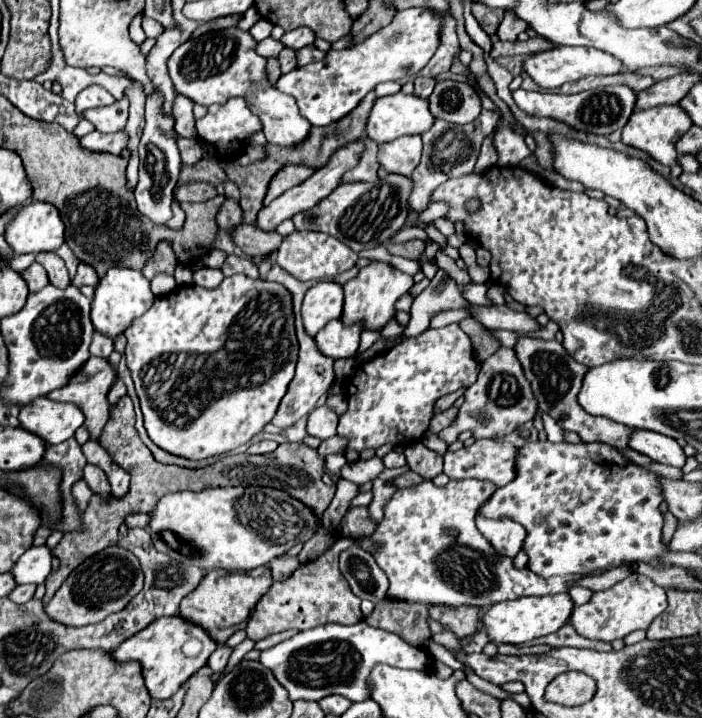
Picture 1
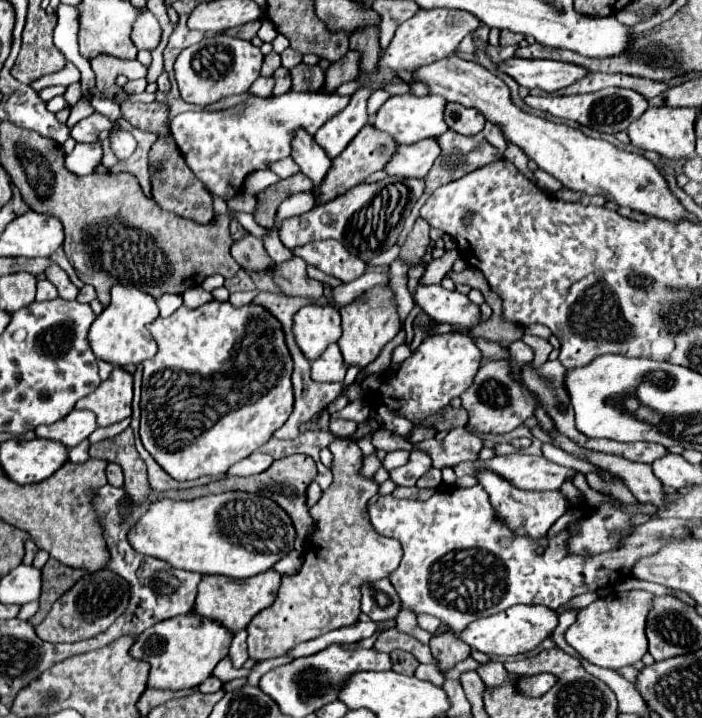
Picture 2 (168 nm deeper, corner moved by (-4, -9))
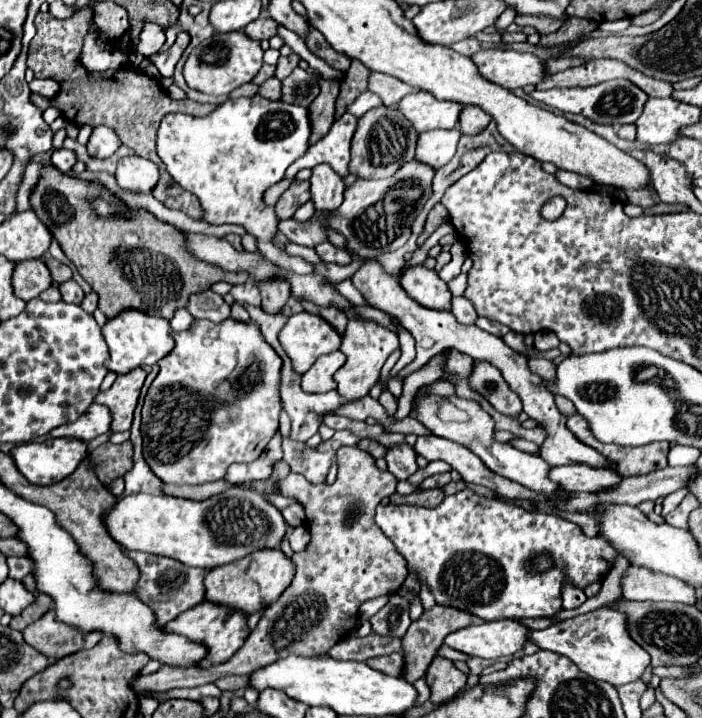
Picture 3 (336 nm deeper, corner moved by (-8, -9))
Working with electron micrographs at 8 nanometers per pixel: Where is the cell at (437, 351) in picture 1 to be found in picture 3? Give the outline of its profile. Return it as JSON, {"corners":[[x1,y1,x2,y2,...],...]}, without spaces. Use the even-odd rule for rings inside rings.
{"corners":[[452,348,444,350,442,356,444,356,444,364,442,364,444,374,442,374,440,380,456,384,460,380,470,378,470,374,474,370,474,360,472,358,468,358,466,354,460,354,458,350,452,350]]}

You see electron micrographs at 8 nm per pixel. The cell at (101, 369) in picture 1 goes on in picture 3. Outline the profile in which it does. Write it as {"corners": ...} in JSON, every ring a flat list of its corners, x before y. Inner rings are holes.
{"corners":[[136,368,128,374,120,374,112,388,98,392,94,402,108,406,112,414,112,432,124,432,130,430,132,414,140,396,140,388,146,380,146,372,142,368]]}

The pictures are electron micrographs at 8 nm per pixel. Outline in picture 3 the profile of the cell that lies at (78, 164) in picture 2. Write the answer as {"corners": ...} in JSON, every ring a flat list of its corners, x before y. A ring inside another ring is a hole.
{"corners":[[60,148,60,150,56,150,56,152,52,154,50,162,52,162,58,170,62,170,62,172,70,172,70,170,74,168,74,164,76,164,76,152,74,152,74,150,64,150,64,148]]}

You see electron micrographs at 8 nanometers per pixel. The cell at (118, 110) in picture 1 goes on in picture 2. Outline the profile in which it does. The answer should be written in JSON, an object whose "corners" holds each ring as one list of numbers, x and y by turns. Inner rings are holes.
{"corners":[[120,128,120,130,116,130,116,132,112,134,112,150,114,150,118,162,124,162,124,160,128,160,128,158,132,156,132,152,136,150,136,140,132,138,132,134,128,134,128,132,124,132,124,130]]}

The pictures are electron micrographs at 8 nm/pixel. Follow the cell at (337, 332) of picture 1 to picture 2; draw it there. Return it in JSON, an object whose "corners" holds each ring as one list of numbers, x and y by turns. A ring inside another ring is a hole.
{"corners":[[336,344,328,346,324,354,312,362,312,380,314,382,342,382,346,374,344,358]]}

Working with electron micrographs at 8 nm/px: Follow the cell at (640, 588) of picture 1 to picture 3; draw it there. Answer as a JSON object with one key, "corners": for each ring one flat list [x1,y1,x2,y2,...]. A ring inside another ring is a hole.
{"corners":[[602,606,598,610,552,624,550,628,536,630,530,634,530,640,536,642,542,650,568,656,588,676,610,682,614,686,638,680,646,666,650,666,650,656,640,644,632,640,628,632,628,614,610,606]]}

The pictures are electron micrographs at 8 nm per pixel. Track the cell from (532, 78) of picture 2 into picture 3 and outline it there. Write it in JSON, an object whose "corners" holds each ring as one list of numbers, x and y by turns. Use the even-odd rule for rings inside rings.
{"corners":[[482,50,472,56,480,74,508,90,540,84,546,78,544,60,530,52,514,50]]}

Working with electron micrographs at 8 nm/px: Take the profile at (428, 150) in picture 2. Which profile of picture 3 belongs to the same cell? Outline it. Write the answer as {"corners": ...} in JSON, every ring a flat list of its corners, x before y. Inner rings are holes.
{"corners":[[430,130,418,136,416,144,416,158,418,162,436,168,442,168,446,162,450,162,456,154,456,146,460,140,460,130]]}

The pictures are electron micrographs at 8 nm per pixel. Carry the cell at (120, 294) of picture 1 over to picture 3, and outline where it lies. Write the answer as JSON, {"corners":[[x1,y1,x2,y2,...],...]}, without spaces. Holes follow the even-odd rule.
{"corners":[[122,310,118,316,110,318,104,326,102,326,102,336,108,344,108,360,106,360,106,368,116,372,116,374,126,374,142,364,154,366,160,358,164,358,172,348,174,348,174,340,170,336,172,328,168,324,166,318,158,318,158,316,150,316,142,310]]}

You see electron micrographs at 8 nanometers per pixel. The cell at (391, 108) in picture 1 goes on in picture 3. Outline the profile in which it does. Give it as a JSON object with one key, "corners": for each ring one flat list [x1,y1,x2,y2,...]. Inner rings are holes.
{"corners":[[416,92,404,96,398,104,398,110,404,114,404,118,408,118,408,122,412,122,416,132,422,134,434,128,454,128,462,106,456,102,436,100,428,92]]}

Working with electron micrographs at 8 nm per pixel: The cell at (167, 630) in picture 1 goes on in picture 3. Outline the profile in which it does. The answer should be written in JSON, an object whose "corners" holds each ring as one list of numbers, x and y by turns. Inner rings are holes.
{"corners":[[200,602,198,606,182,612,178,618,174,618,172,622,168,622,164,626,164,630,168,634,180,634,180,636,186,636,190,642,198,642,198,644,204,644,208,648,208,654,204,660,200,660,198,668,210,668,210,666,216,666,216,664,222,664,226,662,228,658,234,656,234,652,238,648,242,648,244,640,248,638,250,630,246,626,246,616,242,612,232,612,230,608,226,606,218,606,218,604,210,604,210,602]]}

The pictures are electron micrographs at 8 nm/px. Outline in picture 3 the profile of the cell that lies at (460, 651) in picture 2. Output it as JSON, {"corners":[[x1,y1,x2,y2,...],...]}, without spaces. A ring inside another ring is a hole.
{"corners":[[436,656,428,666,426,682,432,688,432,700,442,702,454,698,466,686,466,674,460,672,452,660]]}

